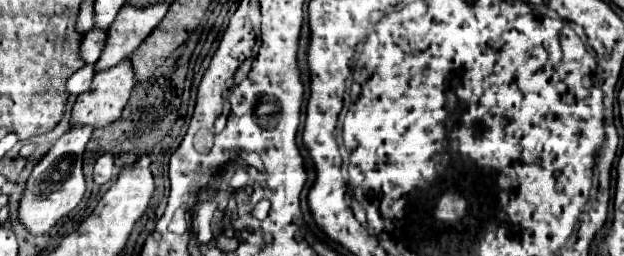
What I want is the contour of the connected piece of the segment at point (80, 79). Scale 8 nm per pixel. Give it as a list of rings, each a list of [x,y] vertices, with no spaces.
[[[93,64],[79,68],[79,70],[67,80],[67,92],[73,94],[73,96],[79,96],[81,92],[89,90],[91,78],[93,78]]]

